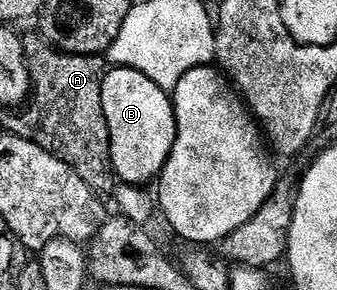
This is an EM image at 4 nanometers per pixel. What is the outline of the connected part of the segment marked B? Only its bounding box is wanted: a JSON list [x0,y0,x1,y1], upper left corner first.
[102,66,178,185]

